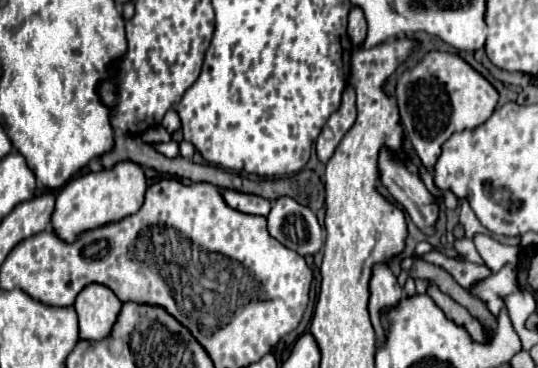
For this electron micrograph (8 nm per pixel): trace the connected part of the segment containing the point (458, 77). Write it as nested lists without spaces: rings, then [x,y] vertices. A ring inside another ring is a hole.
[[[429,51],[415,67],[397,79],[395,99],[407,137],[423,165],[431,171],[445,139],[449,139],[453,131],[473,129],[485,123],[499,101],[499,93],[463,57],[447,51]]]

